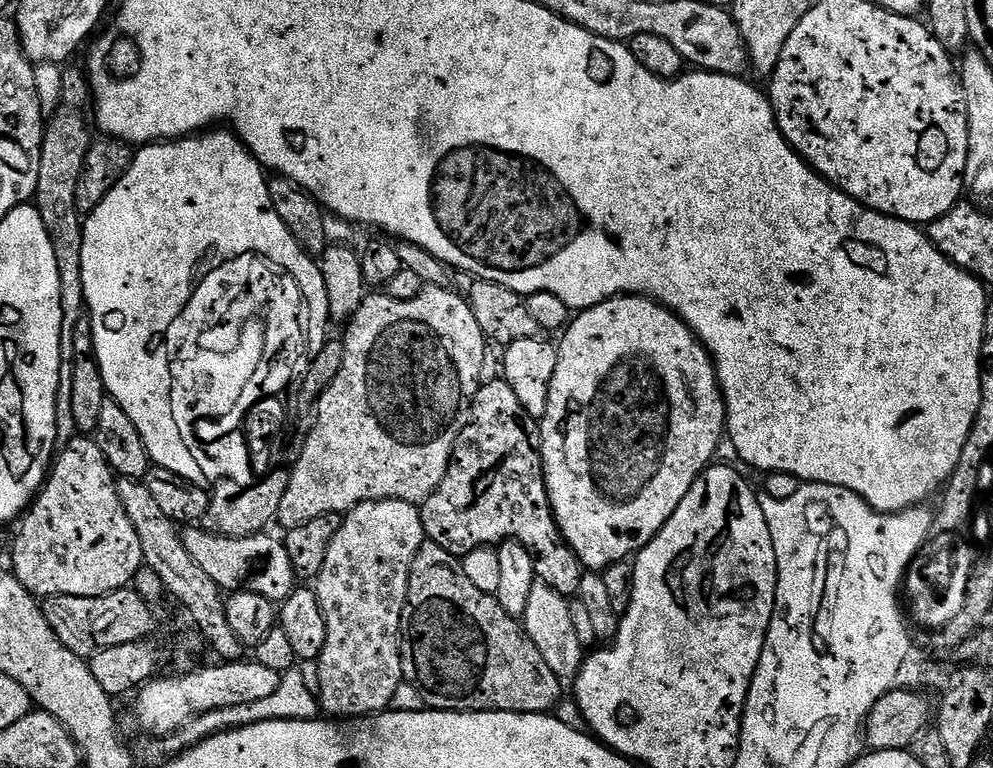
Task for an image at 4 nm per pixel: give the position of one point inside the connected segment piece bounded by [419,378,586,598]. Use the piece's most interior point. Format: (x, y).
(494, 490)

